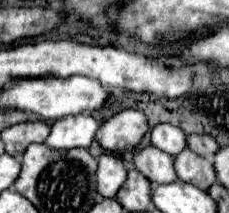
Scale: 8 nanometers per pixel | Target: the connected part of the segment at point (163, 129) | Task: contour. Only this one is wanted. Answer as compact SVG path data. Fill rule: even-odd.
M157 124L153 130L151 130L151 142L153 146L161 148L163 152L175 156L179 154L181 150L185 150L185 132L177 126L171 126L171 124Z

